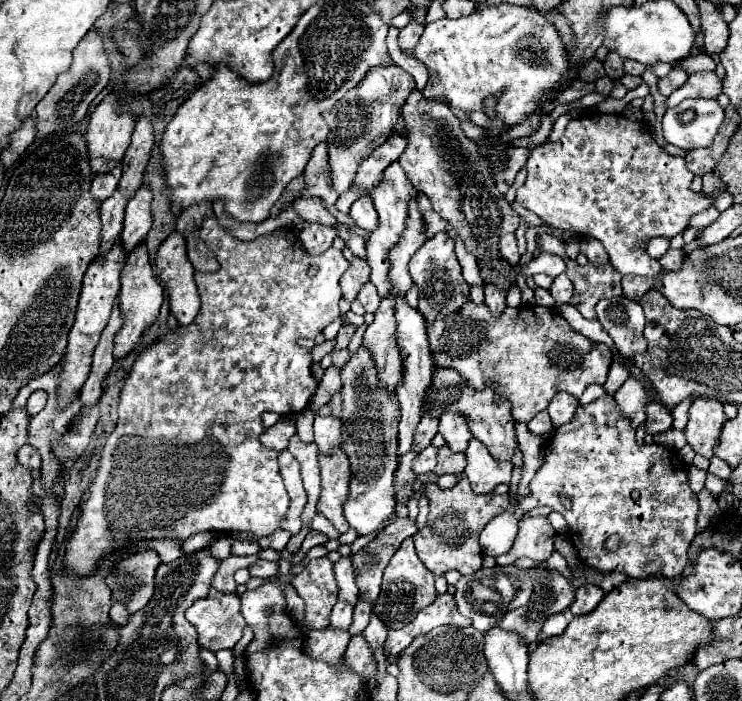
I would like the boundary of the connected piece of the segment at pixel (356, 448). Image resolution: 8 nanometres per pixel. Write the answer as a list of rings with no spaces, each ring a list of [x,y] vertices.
[[[360,347],[342,371],[342,449],[352,463],[350,495],[344,505],[344,517],[358,535],[378,531],[394,513],[394,471],[398,467],[398,401],[394,395],[380,391],[370,353]]]

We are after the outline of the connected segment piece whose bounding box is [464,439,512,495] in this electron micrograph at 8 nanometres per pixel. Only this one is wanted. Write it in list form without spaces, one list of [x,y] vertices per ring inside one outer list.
[[[470,439],[466,449],[468,465],[464,469],[464,475],[470,479],[472,489],[480,495],[490,493],[500,483],[510,483],[512,471],[500,471],[500,465],[492,461],[492,455],[488,453],[486,445],[478,439]]]

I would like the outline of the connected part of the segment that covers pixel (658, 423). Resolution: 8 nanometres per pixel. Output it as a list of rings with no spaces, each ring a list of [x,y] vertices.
[[[652,401],[648,403],[648,409],[646,409],[646,429],[650,435],[656,435],[656,433],[664,433],[672,427],[672,413],[658,401]]]

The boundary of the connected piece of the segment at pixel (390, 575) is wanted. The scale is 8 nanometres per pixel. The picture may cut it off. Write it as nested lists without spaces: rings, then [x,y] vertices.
[[[406,539],[398,547],[396,555],[390,559],[390,563],[384,571],[380,595],[378,595],[376,603],[372,605],[372,613],[386,625],[386,629],[402,629],[406,623],[410,623],[410,619],[414,619],[414,615],[418,611],[422,611],[426,605],[434,603],[436,595],[438,593],[434,589],[434,575],[426,569],[426,565],[416,555],[412,539]]]

